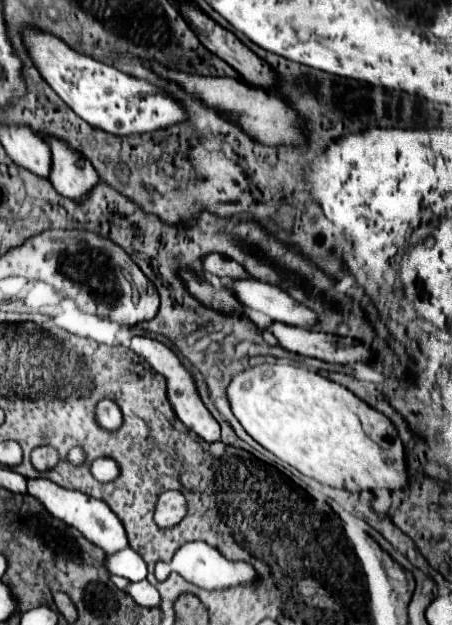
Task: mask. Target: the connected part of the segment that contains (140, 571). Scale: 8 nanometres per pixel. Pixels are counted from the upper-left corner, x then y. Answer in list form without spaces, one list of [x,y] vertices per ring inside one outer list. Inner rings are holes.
[[[125,548],[113,556],[107,556],[105,564],[111,574],[125,576],[131,582],[139,582],[139,580],[147,578],[147,566],[145,566],[143,558],[131,548]]]

